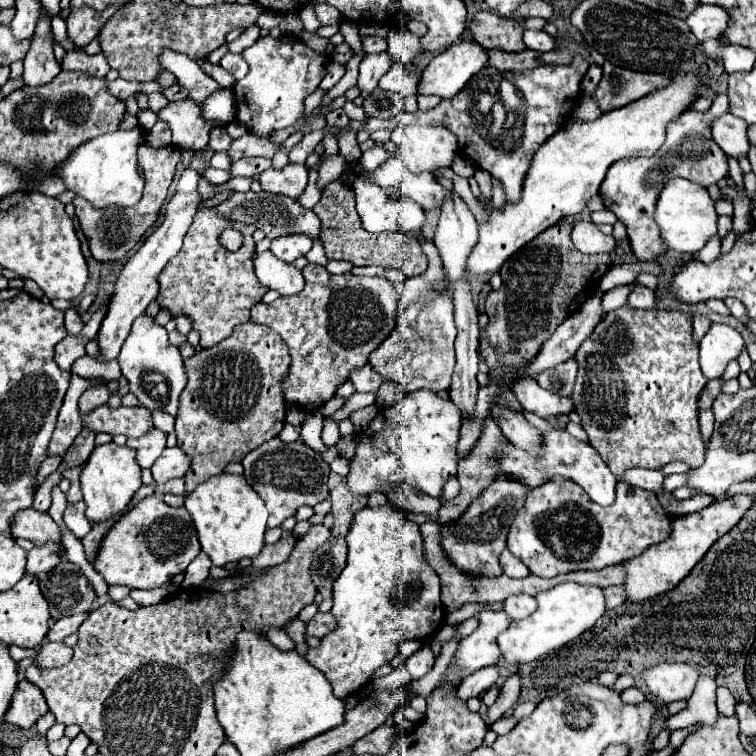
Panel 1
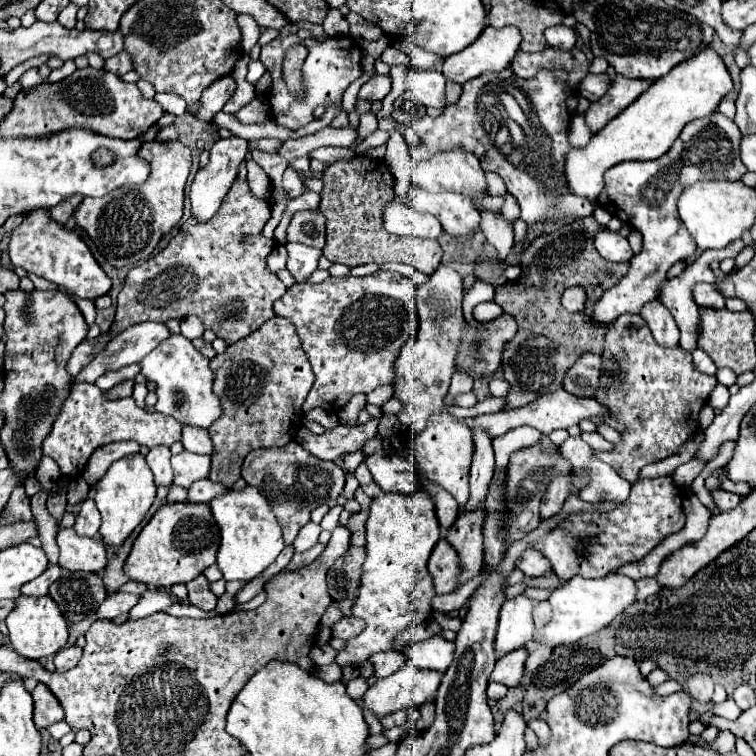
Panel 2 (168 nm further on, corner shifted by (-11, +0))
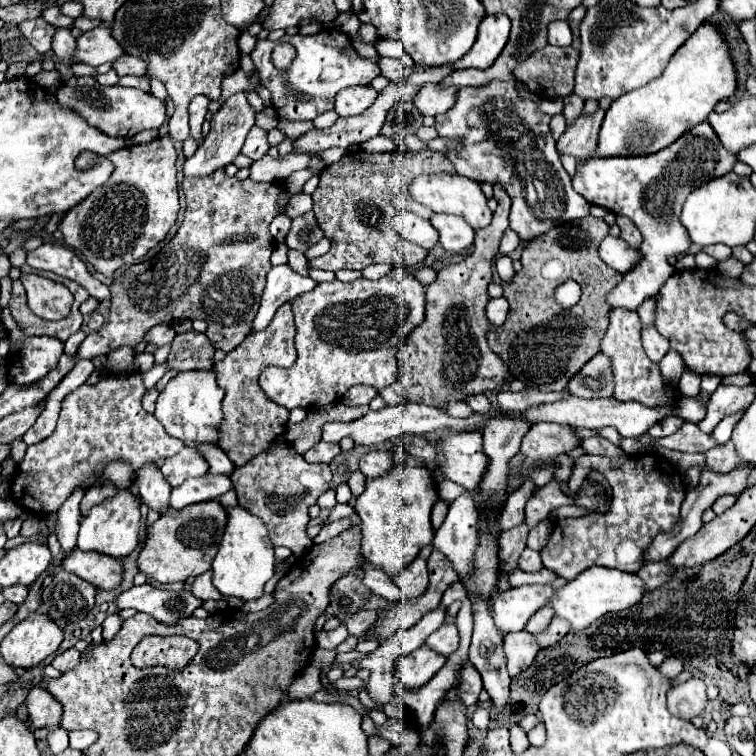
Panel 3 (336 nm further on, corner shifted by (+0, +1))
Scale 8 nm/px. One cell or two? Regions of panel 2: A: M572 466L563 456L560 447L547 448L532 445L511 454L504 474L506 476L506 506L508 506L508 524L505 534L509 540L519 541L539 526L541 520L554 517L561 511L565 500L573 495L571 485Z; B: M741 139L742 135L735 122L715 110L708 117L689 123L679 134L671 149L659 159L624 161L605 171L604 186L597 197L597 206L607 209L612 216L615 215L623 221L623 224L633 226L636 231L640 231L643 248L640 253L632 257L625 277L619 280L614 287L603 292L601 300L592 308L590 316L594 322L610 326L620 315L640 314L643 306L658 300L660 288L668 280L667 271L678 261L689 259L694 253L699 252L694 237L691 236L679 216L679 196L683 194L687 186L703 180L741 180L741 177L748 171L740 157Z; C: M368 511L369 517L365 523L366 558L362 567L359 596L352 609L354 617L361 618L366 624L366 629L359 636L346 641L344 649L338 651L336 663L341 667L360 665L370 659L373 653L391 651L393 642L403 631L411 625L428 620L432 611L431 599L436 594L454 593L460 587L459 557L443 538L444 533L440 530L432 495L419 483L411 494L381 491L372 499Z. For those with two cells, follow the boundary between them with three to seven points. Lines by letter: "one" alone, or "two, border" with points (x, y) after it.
A: two, border (569, 475), (556, 476), (544, 490), (538, 506), (538, 515), (542, 519)
B: one
C: two, border (442, 537), (434, 545), (426, 562), (426, 569), (432, 580), (435, 594)

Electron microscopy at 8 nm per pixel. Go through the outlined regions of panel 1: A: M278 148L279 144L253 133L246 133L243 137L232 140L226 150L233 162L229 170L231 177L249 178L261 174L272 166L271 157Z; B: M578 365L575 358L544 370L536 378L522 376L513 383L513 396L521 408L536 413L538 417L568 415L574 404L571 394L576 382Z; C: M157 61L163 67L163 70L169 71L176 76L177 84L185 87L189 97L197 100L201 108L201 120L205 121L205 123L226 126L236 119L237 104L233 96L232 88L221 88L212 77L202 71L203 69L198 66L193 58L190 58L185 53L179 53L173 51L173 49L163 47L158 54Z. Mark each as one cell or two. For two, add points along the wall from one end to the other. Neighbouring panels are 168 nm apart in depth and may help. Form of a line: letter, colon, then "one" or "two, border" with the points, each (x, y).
A: two, border (270, 159), (259, 155), (250, 155), (243, 156), (233, 162)
B: two, border (535, 378), (544, 388), (570, 398)
C: two, border (220, 88), (215, 89), (204, 99), (201, 108)

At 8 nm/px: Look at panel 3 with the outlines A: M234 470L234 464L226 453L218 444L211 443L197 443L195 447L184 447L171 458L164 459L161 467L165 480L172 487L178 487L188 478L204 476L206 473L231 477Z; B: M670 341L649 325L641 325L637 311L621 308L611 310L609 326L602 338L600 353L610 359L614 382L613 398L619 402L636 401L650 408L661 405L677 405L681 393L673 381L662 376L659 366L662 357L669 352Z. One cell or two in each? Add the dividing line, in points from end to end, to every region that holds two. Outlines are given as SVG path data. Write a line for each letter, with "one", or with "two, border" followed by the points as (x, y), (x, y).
A: two, border (195, 447), (197, 452), (206, 461), (209, 472)
B: two, border (642, 326), (640, 328), (642, 347), (646, 355), (658, 363)

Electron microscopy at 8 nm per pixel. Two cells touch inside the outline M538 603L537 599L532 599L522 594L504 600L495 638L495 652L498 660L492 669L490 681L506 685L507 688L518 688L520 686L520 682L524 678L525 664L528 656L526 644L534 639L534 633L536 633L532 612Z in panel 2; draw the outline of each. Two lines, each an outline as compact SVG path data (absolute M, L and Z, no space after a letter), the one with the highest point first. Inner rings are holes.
M522 594L504 600L495 638L498 658L526 646L534 639L536 630L532 612L538 603L537 599Z
M524 646L498 658L492 669L490 681L506 685L507 688L518 688L524 678L527 656L528 649Z

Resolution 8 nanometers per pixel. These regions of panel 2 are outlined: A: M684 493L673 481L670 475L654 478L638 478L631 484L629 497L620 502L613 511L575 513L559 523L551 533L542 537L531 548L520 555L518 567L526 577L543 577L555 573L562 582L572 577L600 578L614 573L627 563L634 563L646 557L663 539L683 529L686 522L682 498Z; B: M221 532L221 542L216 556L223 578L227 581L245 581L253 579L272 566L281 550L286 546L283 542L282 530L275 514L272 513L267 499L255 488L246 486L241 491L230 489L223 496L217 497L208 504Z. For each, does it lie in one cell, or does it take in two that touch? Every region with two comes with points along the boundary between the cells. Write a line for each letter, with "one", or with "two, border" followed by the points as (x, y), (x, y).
A: two, border (531, 547), (536, 548), (550, 562), (552, 572)
B: one

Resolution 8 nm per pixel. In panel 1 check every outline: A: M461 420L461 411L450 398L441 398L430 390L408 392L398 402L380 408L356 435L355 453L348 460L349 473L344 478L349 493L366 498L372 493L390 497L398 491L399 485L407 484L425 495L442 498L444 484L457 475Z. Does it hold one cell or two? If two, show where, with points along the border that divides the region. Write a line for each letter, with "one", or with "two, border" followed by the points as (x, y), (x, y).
A: one

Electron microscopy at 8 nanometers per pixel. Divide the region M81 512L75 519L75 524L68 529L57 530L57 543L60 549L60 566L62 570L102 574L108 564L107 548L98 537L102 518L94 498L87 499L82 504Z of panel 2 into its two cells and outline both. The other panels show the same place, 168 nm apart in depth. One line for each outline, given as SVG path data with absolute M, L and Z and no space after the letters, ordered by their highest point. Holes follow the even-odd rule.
M94 498L84 501L80 511L75 519L75 524L72 526L73 530L82 537L98 537L102 518Z
M73 527L56 532L62 570L102 574L108 564L107 548L99 537L82 537Z

